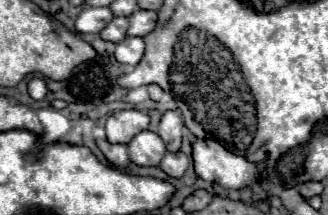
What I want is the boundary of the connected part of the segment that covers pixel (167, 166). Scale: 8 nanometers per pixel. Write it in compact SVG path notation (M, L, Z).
M182 151L166 153L166 155L162 157L162 161L160 161L160 169L162 169L168 177L172 177L172 179L180 179L180 177L186 173L188 165L190 165L190 159L188 159Z

